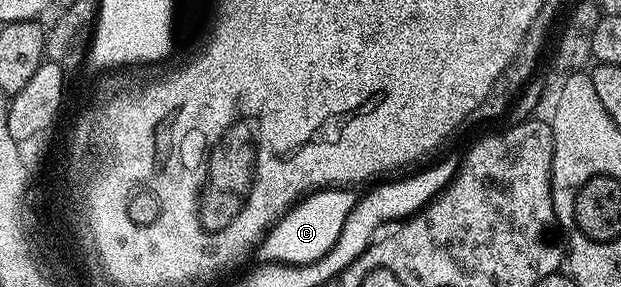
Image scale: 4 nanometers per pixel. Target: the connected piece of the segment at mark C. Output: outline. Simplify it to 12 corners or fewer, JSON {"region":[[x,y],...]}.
{"region":[[305,195],[264,233],[265,264],[309,264],[338,242],[358,196]]}

